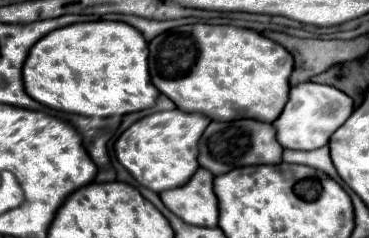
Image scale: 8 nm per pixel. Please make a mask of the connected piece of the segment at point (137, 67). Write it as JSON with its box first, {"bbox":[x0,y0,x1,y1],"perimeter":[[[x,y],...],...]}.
{"bbox":[23,21,159,117],"perimeter":[[[121,21],[75,23],[47,33],[29,51],[23,65],[25,91],[41,105],[89,117],[111,117],[155,105],[159,91],[151,83],[147,41],[141,31]]]}

